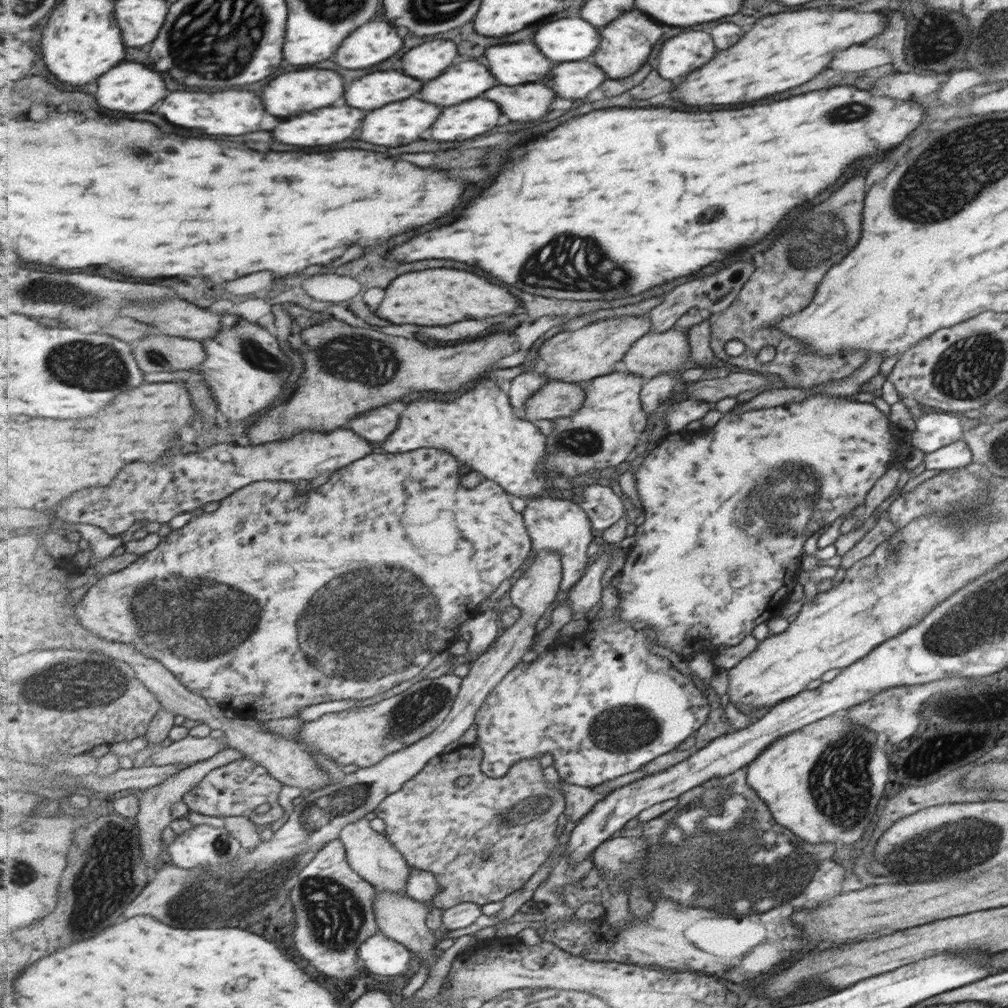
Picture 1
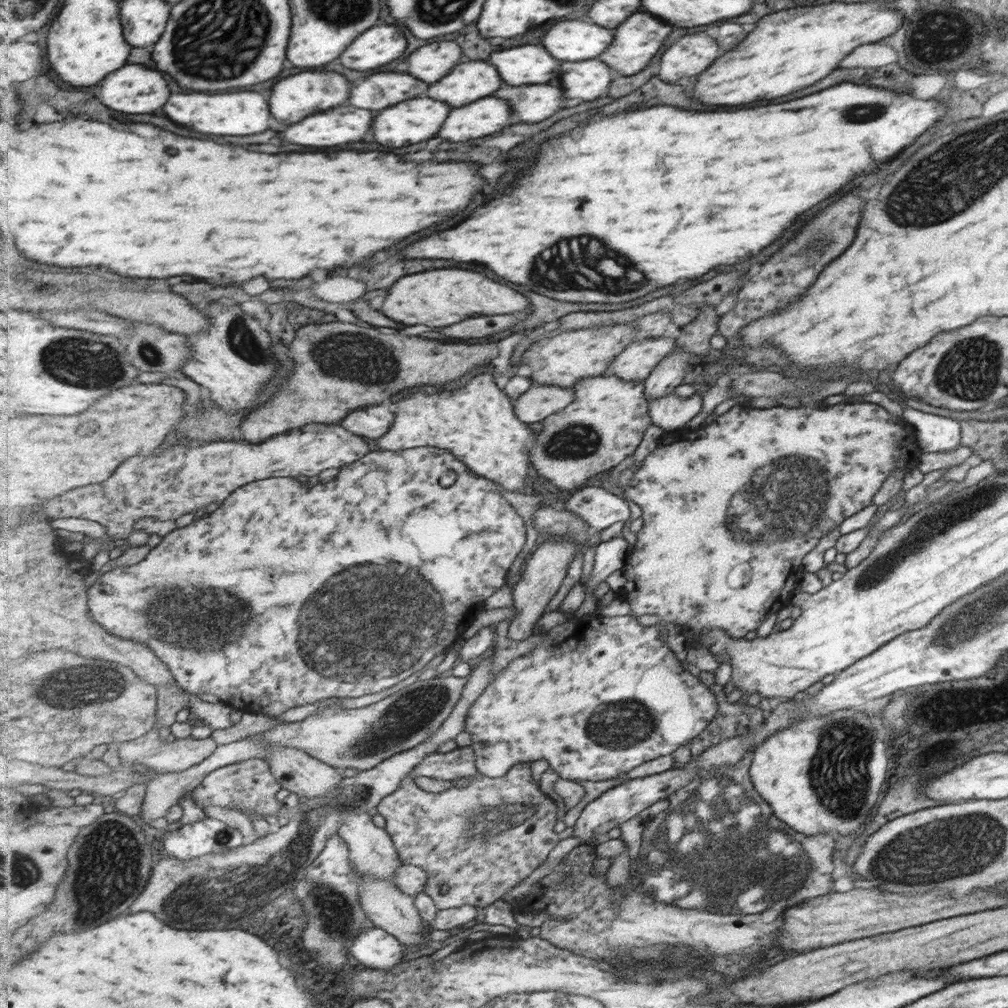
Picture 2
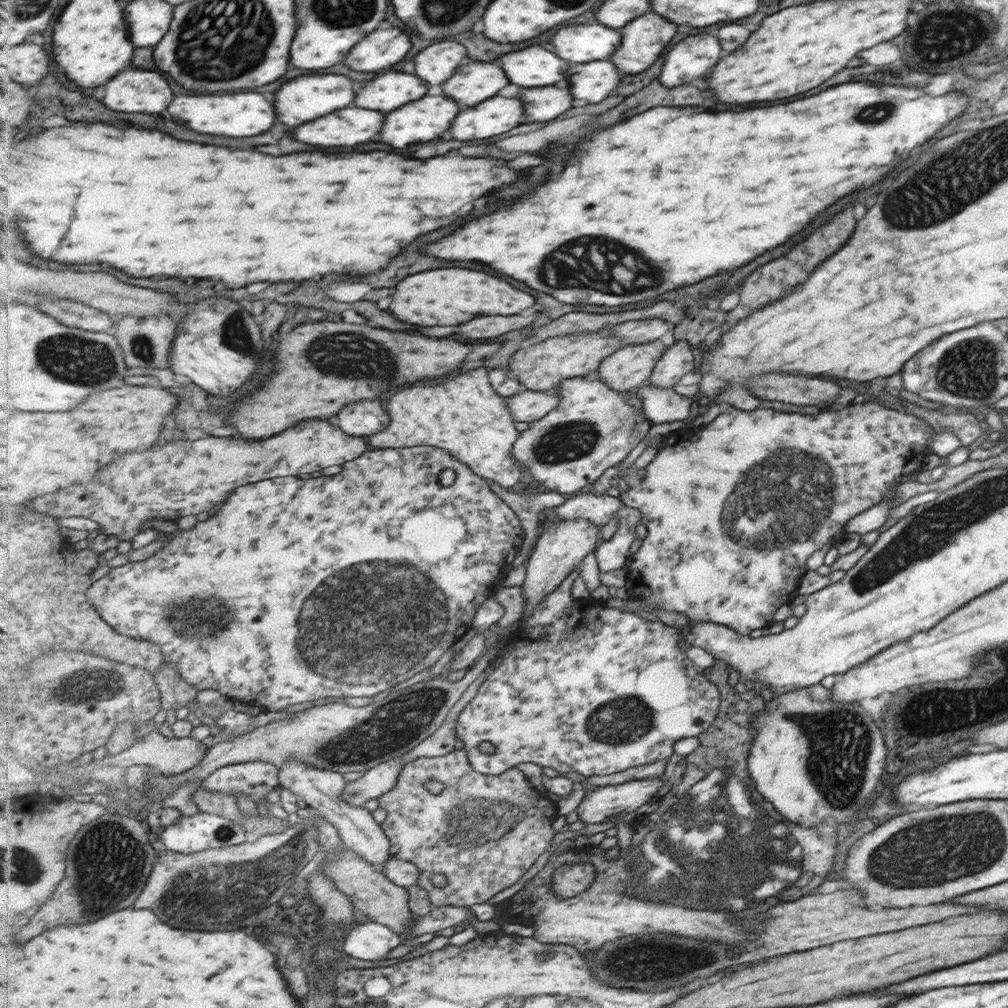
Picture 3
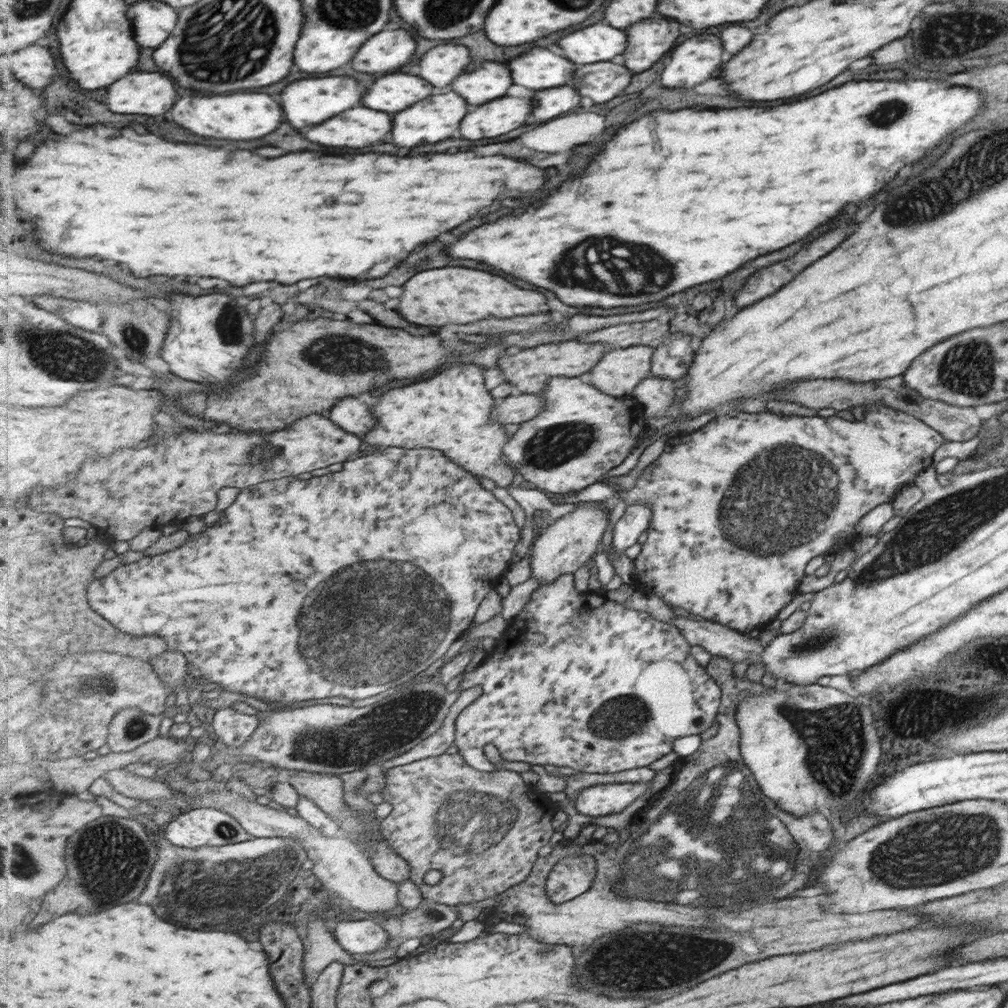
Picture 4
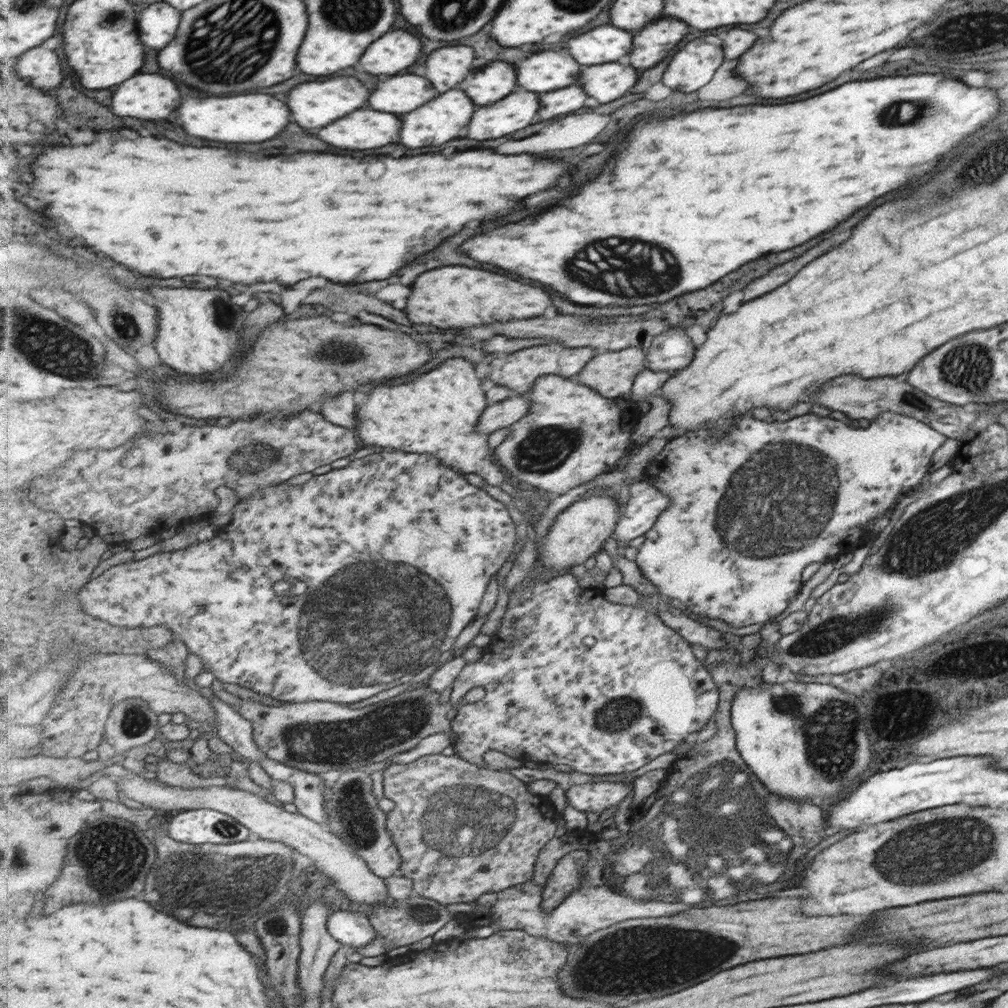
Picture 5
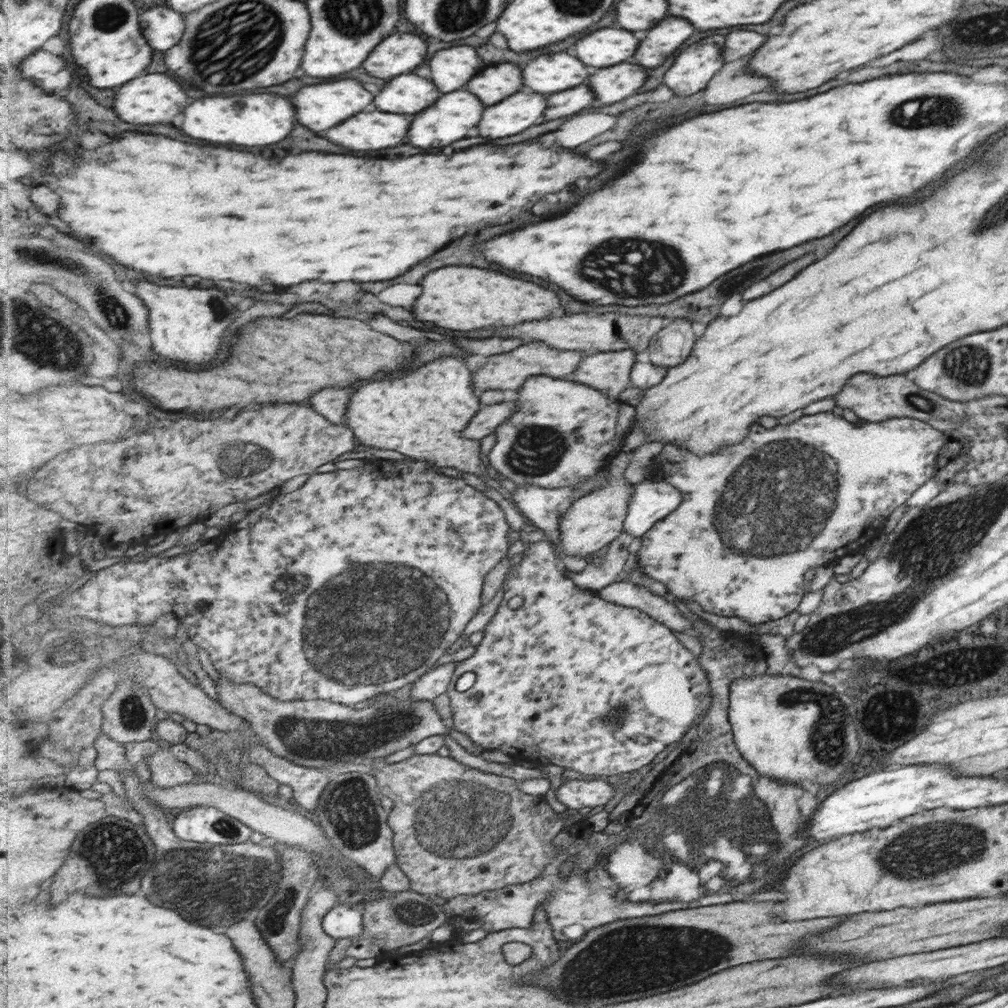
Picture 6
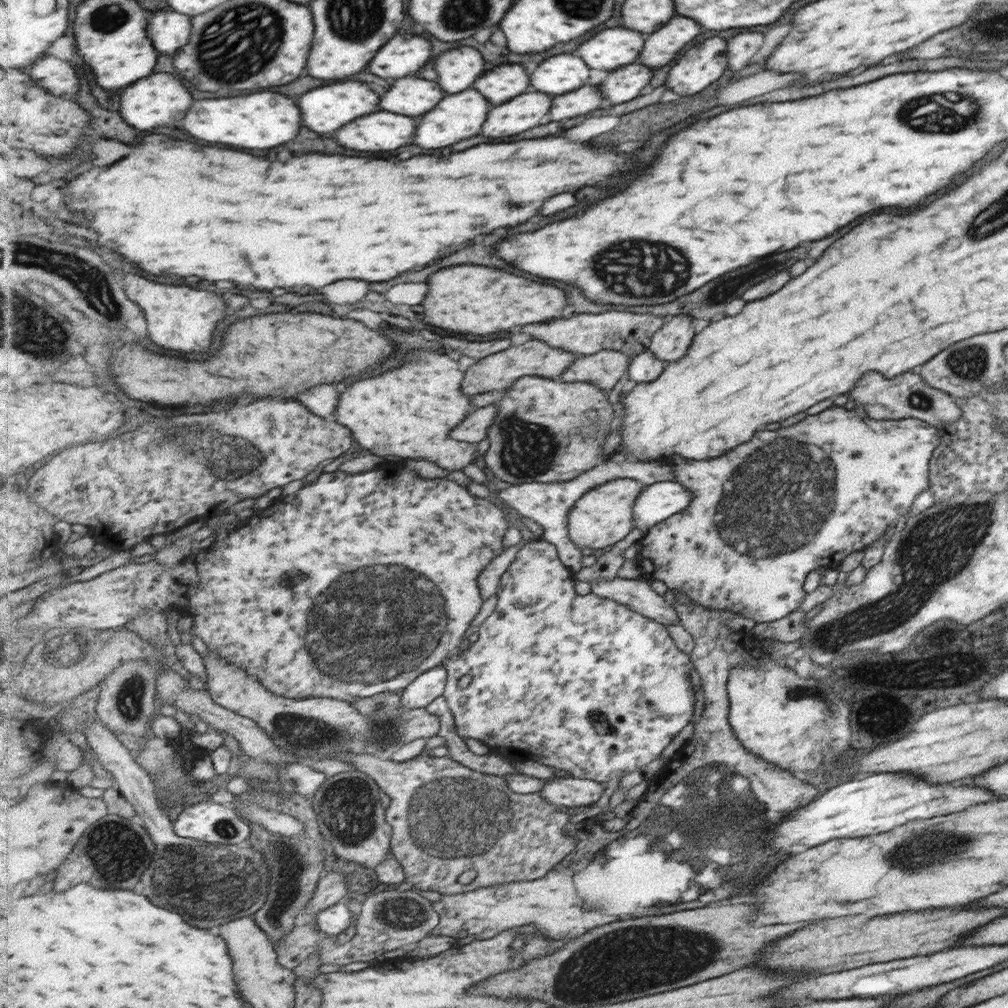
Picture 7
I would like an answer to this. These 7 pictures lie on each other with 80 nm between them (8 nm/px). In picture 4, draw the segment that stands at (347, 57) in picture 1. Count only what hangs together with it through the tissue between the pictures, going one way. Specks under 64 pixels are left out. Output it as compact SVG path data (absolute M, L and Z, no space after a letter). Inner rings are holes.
M383 30L363 44L363 50L355 54L355 70L369 74L395 72L409 64L417 50L413 36L407 30Z

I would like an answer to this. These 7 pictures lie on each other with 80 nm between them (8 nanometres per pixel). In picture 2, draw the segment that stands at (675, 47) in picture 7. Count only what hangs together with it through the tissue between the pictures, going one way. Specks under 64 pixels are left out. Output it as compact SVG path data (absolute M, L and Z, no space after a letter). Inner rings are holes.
M633 14L633 18L627 18L627 22L619 26L611 50L607 50L607 54L603 54L601 60L607 62L613 70L619 70L625 76L633 76L649 66L649 62L655 58L655 52L659 52L659 48L665 44L669 32L671 26L665 24L663 20L659 18L653 20L651 14Z

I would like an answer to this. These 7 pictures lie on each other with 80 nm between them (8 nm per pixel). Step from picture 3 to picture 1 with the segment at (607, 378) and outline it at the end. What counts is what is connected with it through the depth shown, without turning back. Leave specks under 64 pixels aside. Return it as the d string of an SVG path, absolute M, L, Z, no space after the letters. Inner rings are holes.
M669 328L661 333L649 332L634 342L614 372L625 371L650 380L667 371L681 371L687 358L686 334Z

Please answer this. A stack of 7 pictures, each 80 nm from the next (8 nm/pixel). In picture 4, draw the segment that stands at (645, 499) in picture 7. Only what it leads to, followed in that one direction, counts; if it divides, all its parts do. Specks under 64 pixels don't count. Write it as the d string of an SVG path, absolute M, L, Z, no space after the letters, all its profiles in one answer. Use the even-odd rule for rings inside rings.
M649 503L628 504L625 514L613 528L612 548L609 551L618 555L631 548L639 540L639 534L651 527L653 513L654 508Z

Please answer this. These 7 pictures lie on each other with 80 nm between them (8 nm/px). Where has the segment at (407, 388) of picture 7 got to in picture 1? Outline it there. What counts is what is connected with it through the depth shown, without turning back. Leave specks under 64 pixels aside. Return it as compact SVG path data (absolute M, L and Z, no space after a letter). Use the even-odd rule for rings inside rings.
M481 380L469 392L449 402L415 400L401 414L397 430L381 446L387 452L409 452L417 448L451 450L461 462L485 479L496 481L514 497L534 498L545 491L547 477L542 470L547 454L547 435L535 422L519 418L510 401L495 380Z

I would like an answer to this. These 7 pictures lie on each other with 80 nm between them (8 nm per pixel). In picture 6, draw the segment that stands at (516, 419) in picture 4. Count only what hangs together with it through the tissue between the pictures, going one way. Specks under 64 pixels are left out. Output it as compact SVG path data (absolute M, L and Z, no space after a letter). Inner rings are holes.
M516 401L501 402L482 407L470 424L466 426L465 436L483 440L485 436L494 434L499 426L507 420L511 420L517 412L518 403Z

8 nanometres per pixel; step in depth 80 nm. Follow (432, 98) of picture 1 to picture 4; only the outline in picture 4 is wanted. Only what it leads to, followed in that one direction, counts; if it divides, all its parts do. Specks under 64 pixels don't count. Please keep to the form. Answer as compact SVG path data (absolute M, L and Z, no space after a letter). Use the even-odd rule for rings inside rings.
M485 62L481 68L457 78L453 90L463 94L469 104L487 104L507 94L513 86L511 70L505 64Z

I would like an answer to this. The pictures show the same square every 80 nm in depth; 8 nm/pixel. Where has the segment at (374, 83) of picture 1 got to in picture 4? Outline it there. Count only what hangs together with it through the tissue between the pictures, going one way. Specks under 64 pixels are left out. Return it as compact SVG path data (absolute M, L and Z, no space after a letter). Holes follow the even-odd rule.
M389 74L381 80L377 80L365 94L363 104L373 110L385 110L385 112L401 112L409 106L429 98L433 92L433 86L413 74Z

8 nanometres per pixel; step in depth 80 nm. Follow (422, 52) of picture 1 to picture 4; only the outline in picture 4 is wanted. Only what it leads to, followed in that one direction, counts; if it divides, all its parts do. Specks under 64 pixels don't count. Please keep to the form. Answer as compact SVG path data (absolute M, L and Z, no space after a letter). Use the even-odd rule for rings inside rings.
M445 44L429 50L421 60L421 76L437 88L451 86L471 64L471 52L461 44Z

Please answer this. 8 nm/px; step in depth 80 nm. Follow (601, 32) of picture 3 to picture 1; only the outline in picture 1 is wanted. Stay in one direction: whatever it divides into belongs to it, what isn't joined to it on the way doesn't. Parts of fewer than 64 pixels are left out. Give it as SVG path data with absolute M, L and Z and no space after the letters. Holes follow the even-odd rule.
M563 18L545 24L535 42L553 62L583 61L597 52L600 31L583 18Z

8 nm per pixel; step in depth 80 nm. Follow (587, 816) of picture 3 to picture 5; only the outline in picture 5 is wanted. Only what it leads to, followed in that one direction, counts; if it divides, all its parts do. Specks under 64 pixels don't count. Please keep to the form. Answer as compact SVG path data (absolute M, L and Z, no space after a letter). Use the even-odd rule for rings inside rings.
M610 781L576 784L568 788L565 796L570 805L581 812L601 813L623 802L629 796L629 787Z

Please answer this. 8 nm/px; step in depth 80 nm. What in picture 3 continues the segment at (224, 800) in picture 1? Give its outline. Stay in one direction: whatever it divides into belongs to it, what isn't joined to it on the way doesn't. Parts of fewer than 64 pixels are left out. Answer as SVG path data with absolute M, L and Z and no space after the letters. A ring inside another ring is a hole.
M257 761L257 762L245 762L241 764L232 764L224 766L216 770L211 776L208 776L201 787L205 787L210 791L217 791L227 794L235 794L235 792L241 792L248 795L255 804L259 801L266 801L267 806L267 794L273 792L277 786L281 785L279 778L280 768L276 763Z

